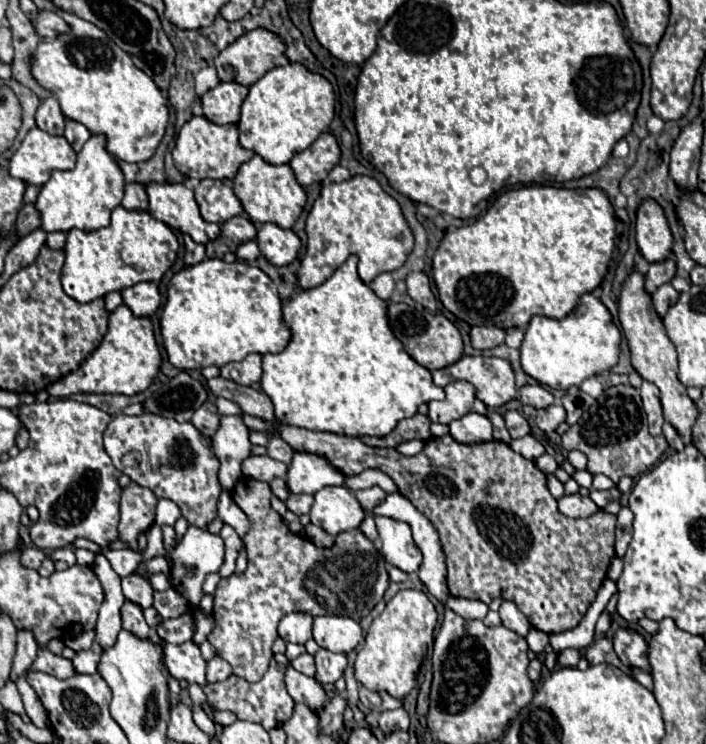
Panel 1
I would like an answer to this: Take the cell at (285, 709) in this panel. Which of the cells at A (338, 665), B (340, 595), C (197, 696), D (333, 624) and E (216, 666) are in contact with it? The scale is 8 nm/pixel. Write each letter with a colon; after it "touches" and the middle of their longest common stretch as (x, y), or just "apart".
A: apart
B: touches (260, 678)
C: touches (205, 695)
D: apart
E: touches (220, 681)

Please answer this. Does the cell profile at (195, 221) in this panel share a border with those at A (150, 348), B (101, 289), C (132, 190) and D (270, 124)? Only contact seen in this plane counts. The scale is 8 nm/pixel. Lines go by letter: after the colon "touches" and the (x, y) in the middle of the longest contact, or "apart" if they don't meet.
A: apart
B: touches (160, 220)
C: touches (147, 197)
D: apart

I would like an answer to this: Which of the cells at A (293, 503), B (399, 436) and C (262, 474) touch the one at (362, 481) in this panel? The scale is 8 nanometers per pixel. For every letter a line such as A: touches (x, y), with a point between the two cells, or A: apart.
A: apart
B: apart
C: apart

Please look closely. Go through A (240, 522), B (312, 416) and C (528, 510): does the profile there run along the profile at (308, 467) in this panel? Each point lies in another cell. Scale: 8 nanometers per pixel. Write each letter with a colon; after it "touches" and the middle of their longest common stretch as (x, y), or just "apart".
A: apart
B: apart
C: touches (325, 458)

